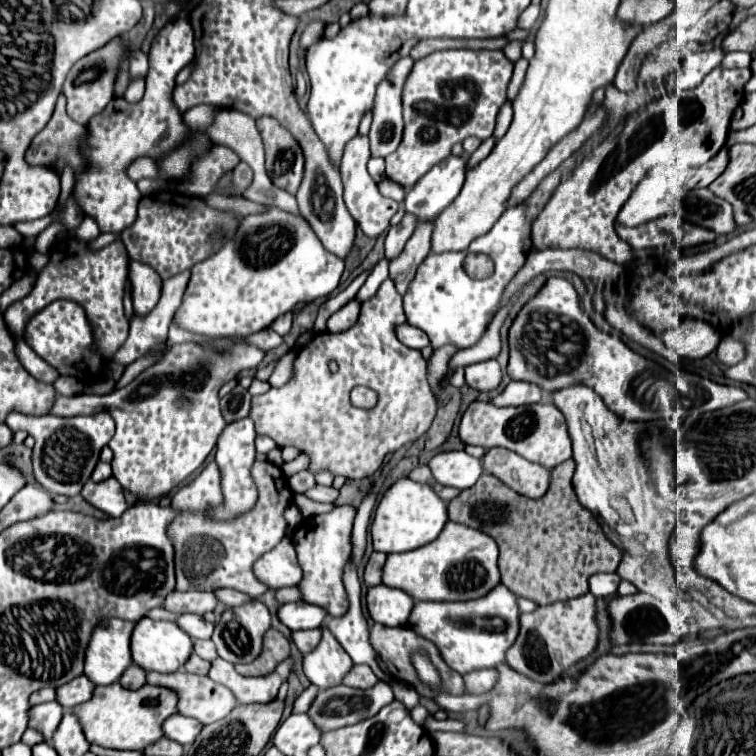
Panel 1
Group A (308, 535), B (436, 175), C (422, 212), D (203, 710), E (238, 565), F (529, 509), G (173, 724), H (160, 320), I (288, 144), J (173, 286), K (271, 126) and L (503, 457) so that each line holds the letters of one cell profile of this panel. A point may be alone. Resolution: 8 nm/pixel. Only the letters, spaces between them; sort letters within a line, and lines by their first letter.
A
B C
D
E
F
G
H J
I K
L

